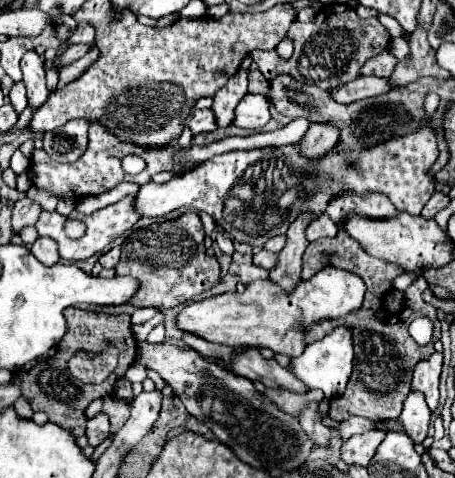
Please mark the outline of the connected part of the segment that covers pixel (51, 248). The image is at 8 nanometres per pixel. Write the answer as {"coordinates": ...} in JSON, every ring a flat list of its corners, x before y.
{"coordinates":[[38,238,34,244,32,244,32,254,46,266,50,264,56,264,60,260,60,254,58,254,58,246,52,238]]}

